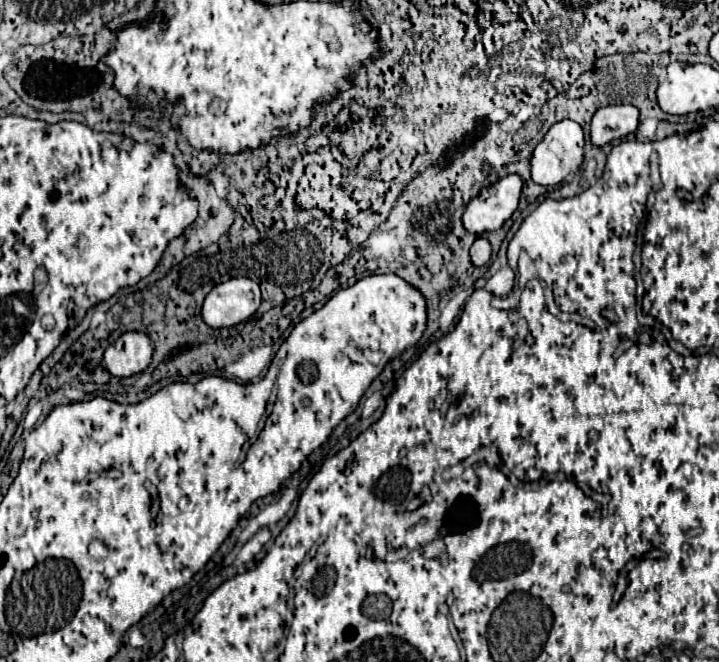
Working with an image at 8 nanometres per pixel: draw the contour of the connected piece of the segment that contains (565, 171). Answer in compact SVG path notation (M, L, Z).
M571 119L549 127L533 151L531 177L539 185L557 185L583 163L583 129Z

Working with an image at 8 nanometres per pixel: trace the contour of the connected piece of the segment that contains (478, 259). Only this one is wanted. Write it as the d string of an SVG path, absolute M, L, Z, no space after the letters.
M479 235L471 245L471 261L473 265L483 267L489 259L491 259L491 245L483 235Z

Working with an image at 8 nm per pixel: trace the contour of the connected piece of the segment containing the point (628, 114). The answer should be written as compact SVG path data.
M607 105L597 109L591 121L591 141L603 147L633 133L639 125L639 109L633 105Z

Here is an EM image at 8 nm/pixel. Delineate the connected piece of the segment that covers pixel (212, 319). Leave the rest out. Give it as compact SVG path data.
M235 277L215 285L201 307L203 321L209 327L233 327L247 321L261 303L259 285L247 277Z

